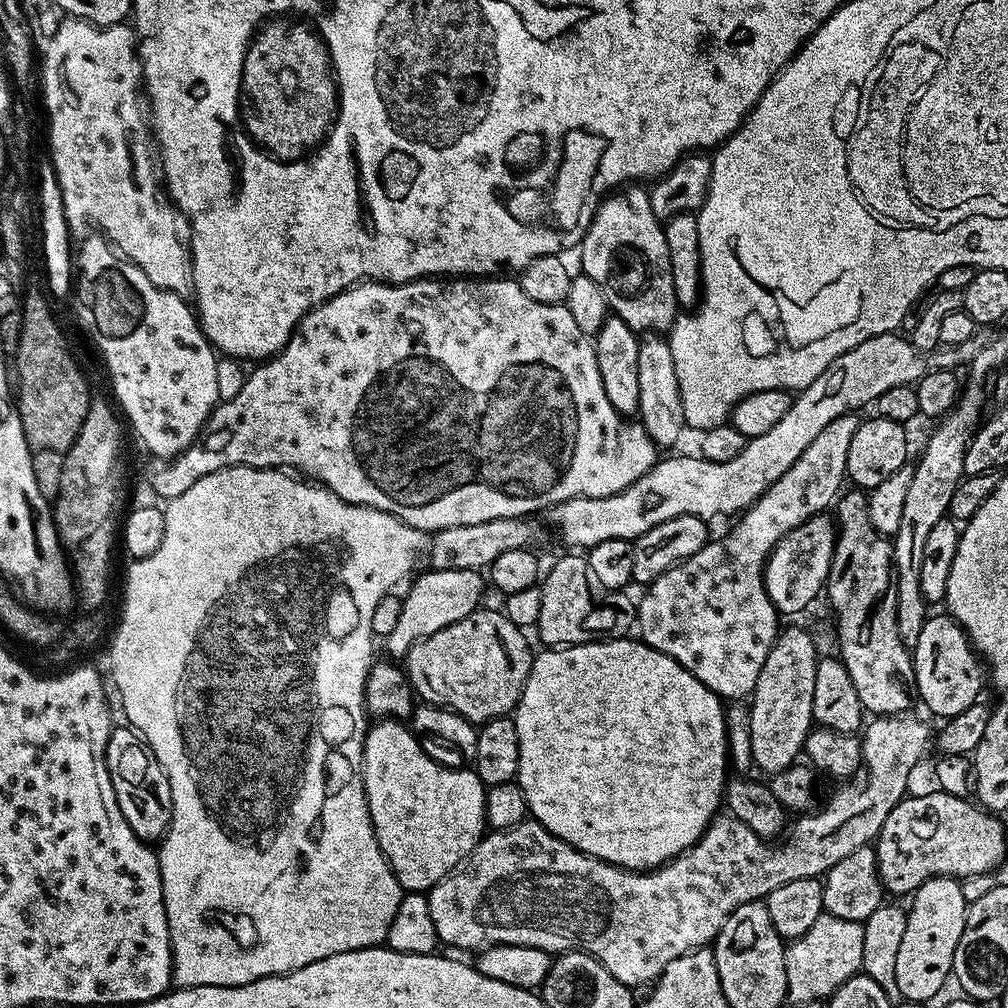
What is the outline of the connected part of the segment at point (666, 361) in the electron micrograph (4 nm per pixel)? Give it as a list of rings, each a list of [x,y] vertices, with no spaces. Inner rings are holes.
[[[660,334],[645,335],[638,346],[638,406],[639,423],[644,425],[657,449],[668,450],[664,448],[678,443],[680,435],[686,432],[672,345]]]

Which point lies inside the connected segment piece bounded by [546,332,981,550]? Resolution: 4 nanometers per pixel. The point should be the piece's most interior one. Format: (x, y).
(678, 486)

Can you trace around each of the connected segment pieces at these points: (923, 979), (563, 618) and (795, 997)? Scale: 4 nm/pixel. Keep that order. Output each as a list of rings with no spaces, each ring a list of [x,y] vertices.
[[[936,876],[916,889],[911,897],[912,909],[907,909],[906,934],[898,948],[898,963],[894,972],[898,977],[898,990],[905,1001],[928,1002],[944,988],[952,976],[954,950],[962,938],[968,917],[969,902],[964,897],[961,881],[950,876]]]
[[[568,554],[572,556],[564,556],[552,569],[545,571],[542,576],[542,583],[539,585],[540,593],[542,594],[542,610],[538,610],[538,622],[535,624],[535,631],[540,631],[541,645],[551,646],[554,648],[571,648],[573,644],[595,644],[597,640],[622,640],[629,635],[628,631],[633,631],[636,628],[636,604],[627,595],[624,590],[606,589],[602,586],[602,582],[598,582],[598,577],[594,575],[594,570],[590,570],[590,562],[587,555],[584,554]]]
[[[821,914],[818,922],[802,938],[786,949],[787,1001],[806,1006],[810,1001],[827,1001],[851,976],[861,971],[864,962],[864,925],[858,920]]]

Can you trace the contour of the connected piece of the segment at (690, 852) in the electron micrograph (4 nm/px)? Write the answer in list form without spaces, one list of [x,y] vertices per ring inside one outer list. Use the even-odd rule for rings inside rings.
[[[720,814],[712,820],[707,830],[698,838],[698,842],[694,842],[694,846],[685,850],[681,856],[675,856],[661,868],[653,868],[650,872],[632,872],[628,868],[618,868],[614,864],[606,863],[605,860],[579,852],[577,848],[570,846],[562,838],[550,834],[541,824],[528,818],[523,824],[516,824],[513,828],[489,831],[477,844],[463,867],[432,887],[427,893],[430,902],[430,918],[434,918],[436,938],[441,945],[453,944],[456,948],[483,950],[489,948],[491,944],[517,944],[518,946],[541,948],[543,952],[549,954],[579,950],[590,953],[598,962],[602,962],[602,966],[606,966],[606,970],[610,970],[610,974],[614,974],[618,982],[629,986],[648,983],[651,985],[659,980],[666,966],[670,966],[670,962],[674,962],[679,956],[685,956],[688,952],[695,952],[698,948],[711,945],[722,930],[726,918],[730,918],[730,914],[738,906],[751,900],[764,900],[774,890],[778,890],[778,886],[786,886],[786,882],[794,882],[798,878],[810,878],[811,876],[823,877],[840,861],[840,852],[850,854],[848,844],[852,844],[852,840],[848,840],[848,836],[836,836],[836,828],[840,828],[840,824],[803,824],[800,819],[797,819],[791,828],[787,833],[788,841],[785,844],[776,844],[780,842],[769,842],[754,830],[750,830],[750,826],[746,826],[738,817],[731,814]]]

